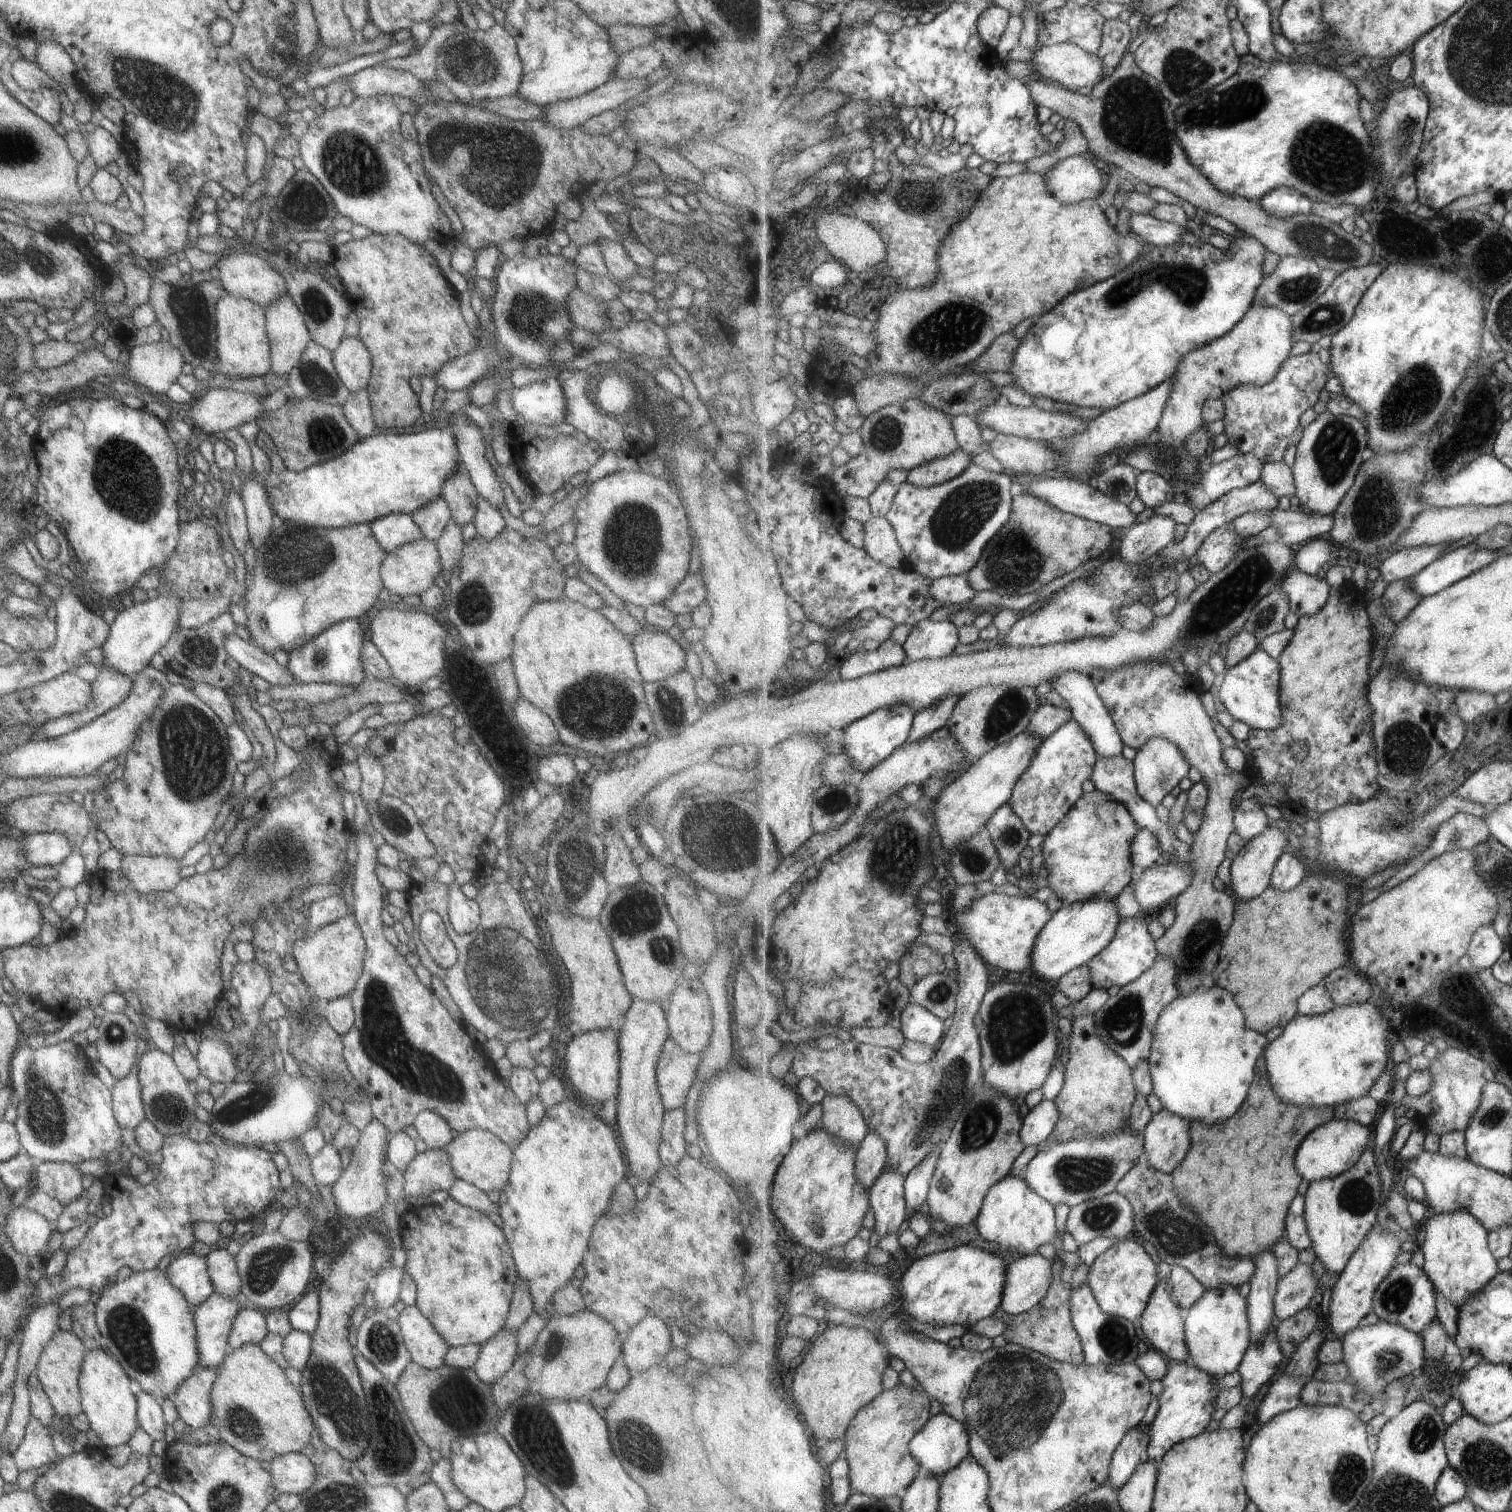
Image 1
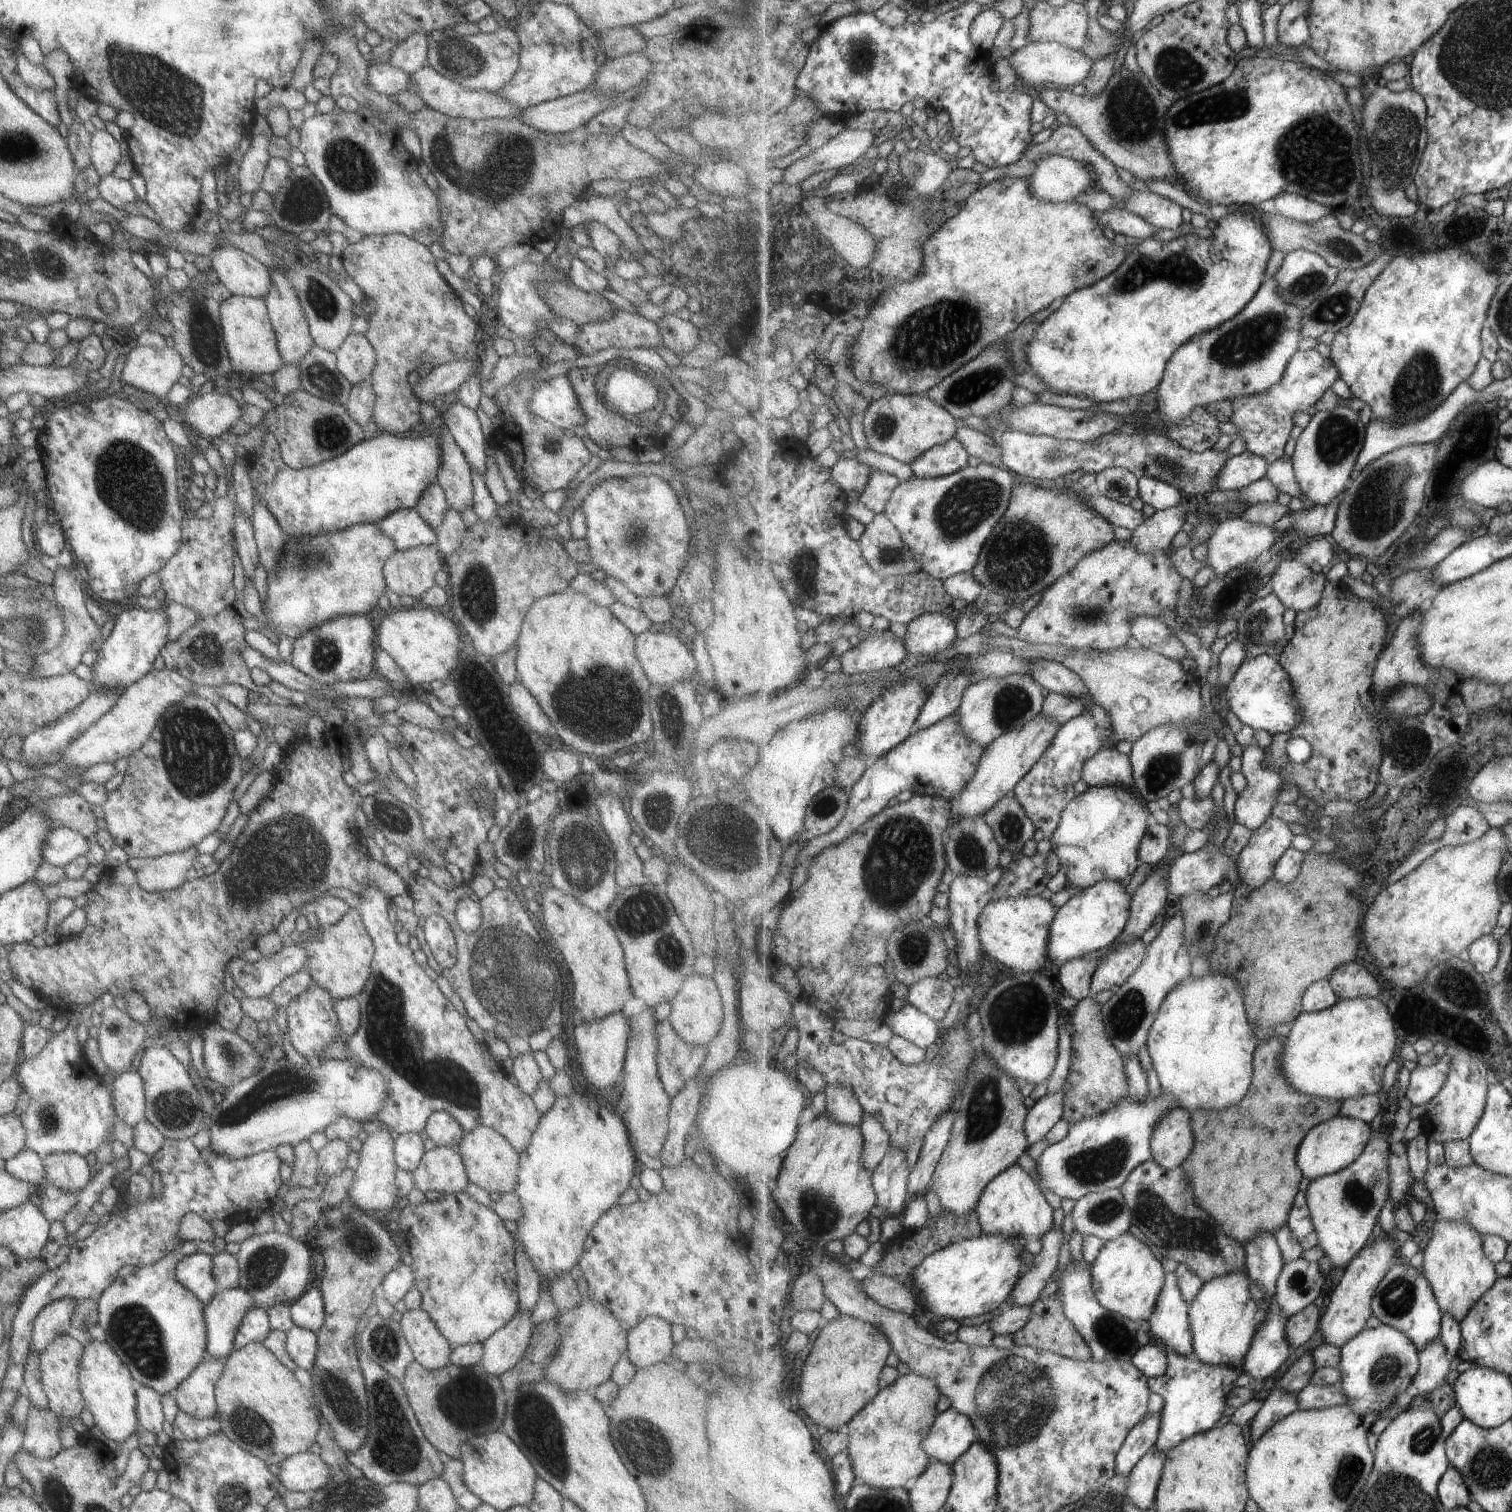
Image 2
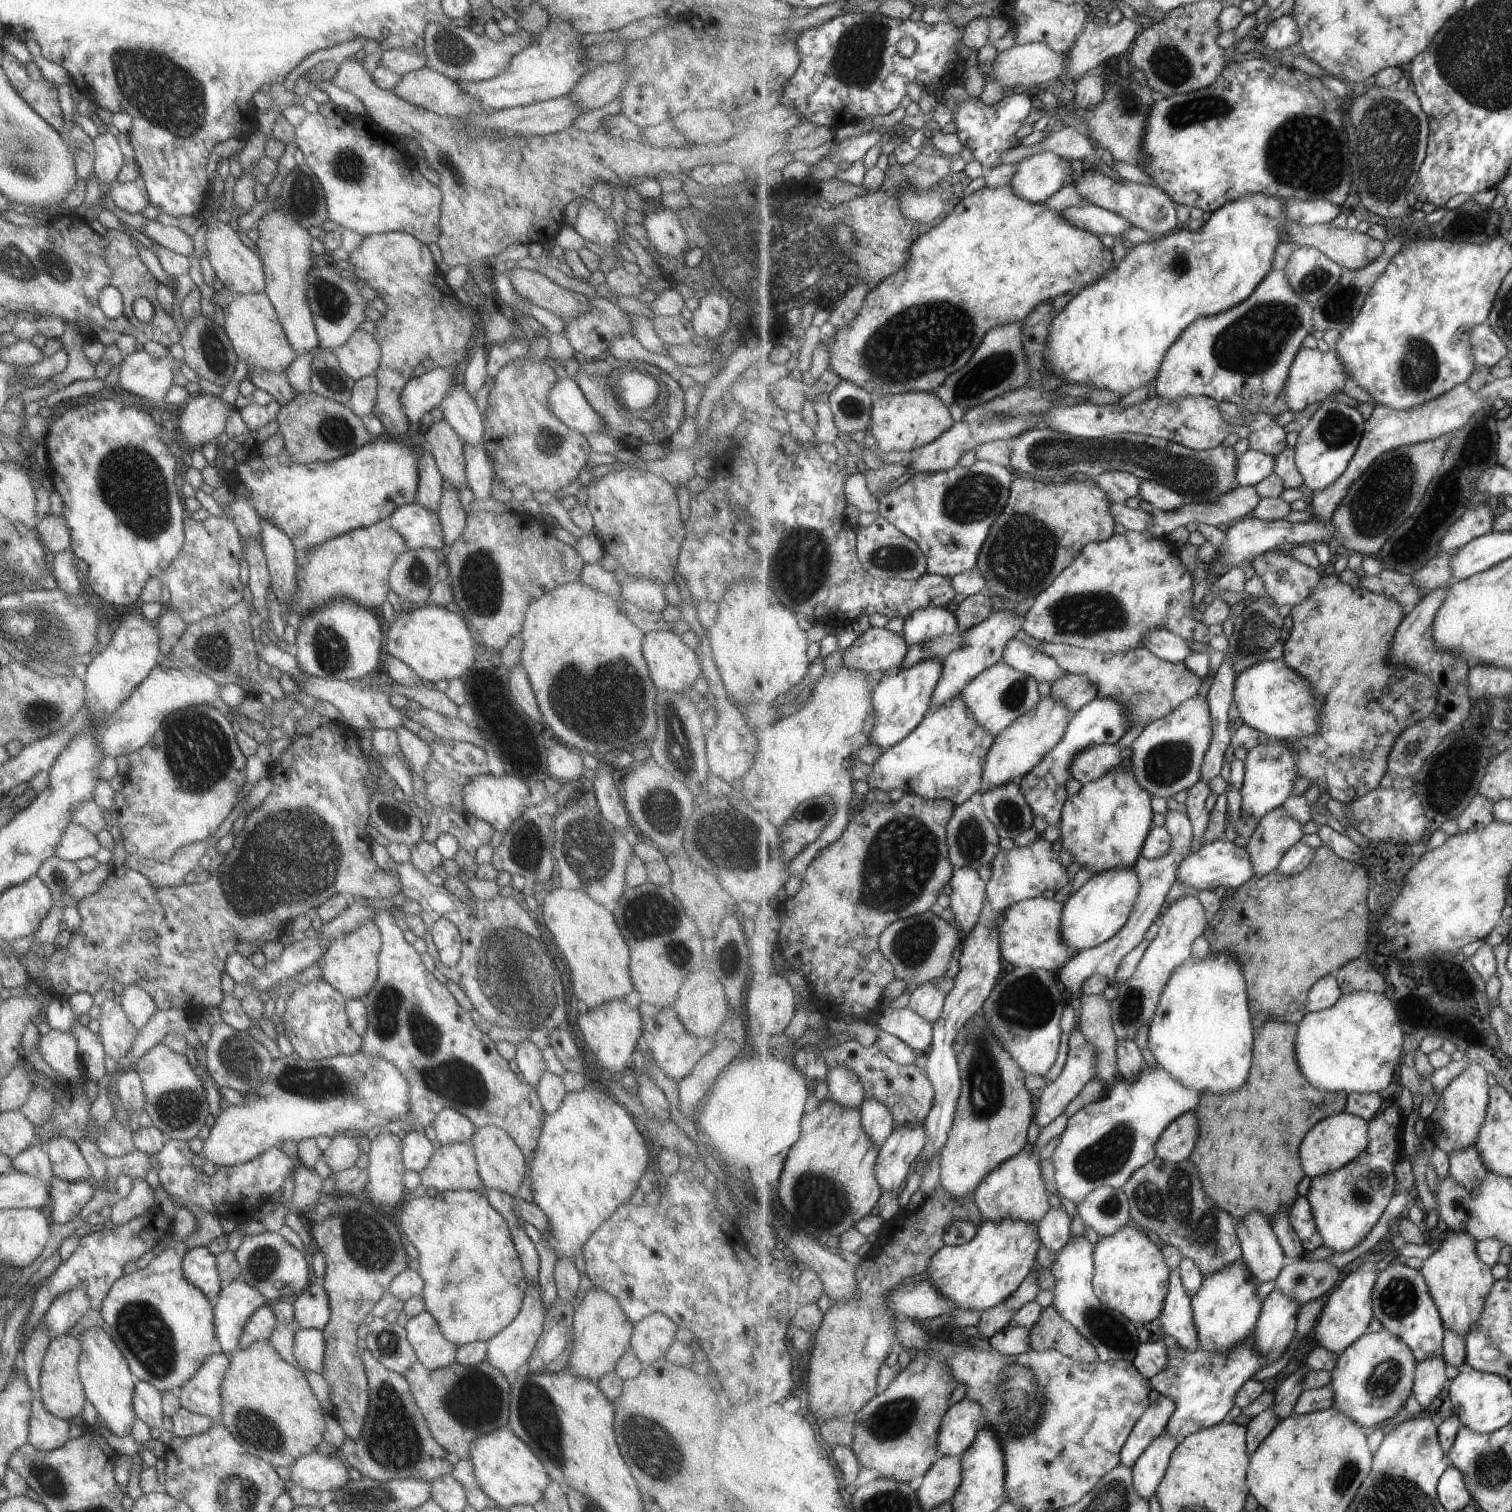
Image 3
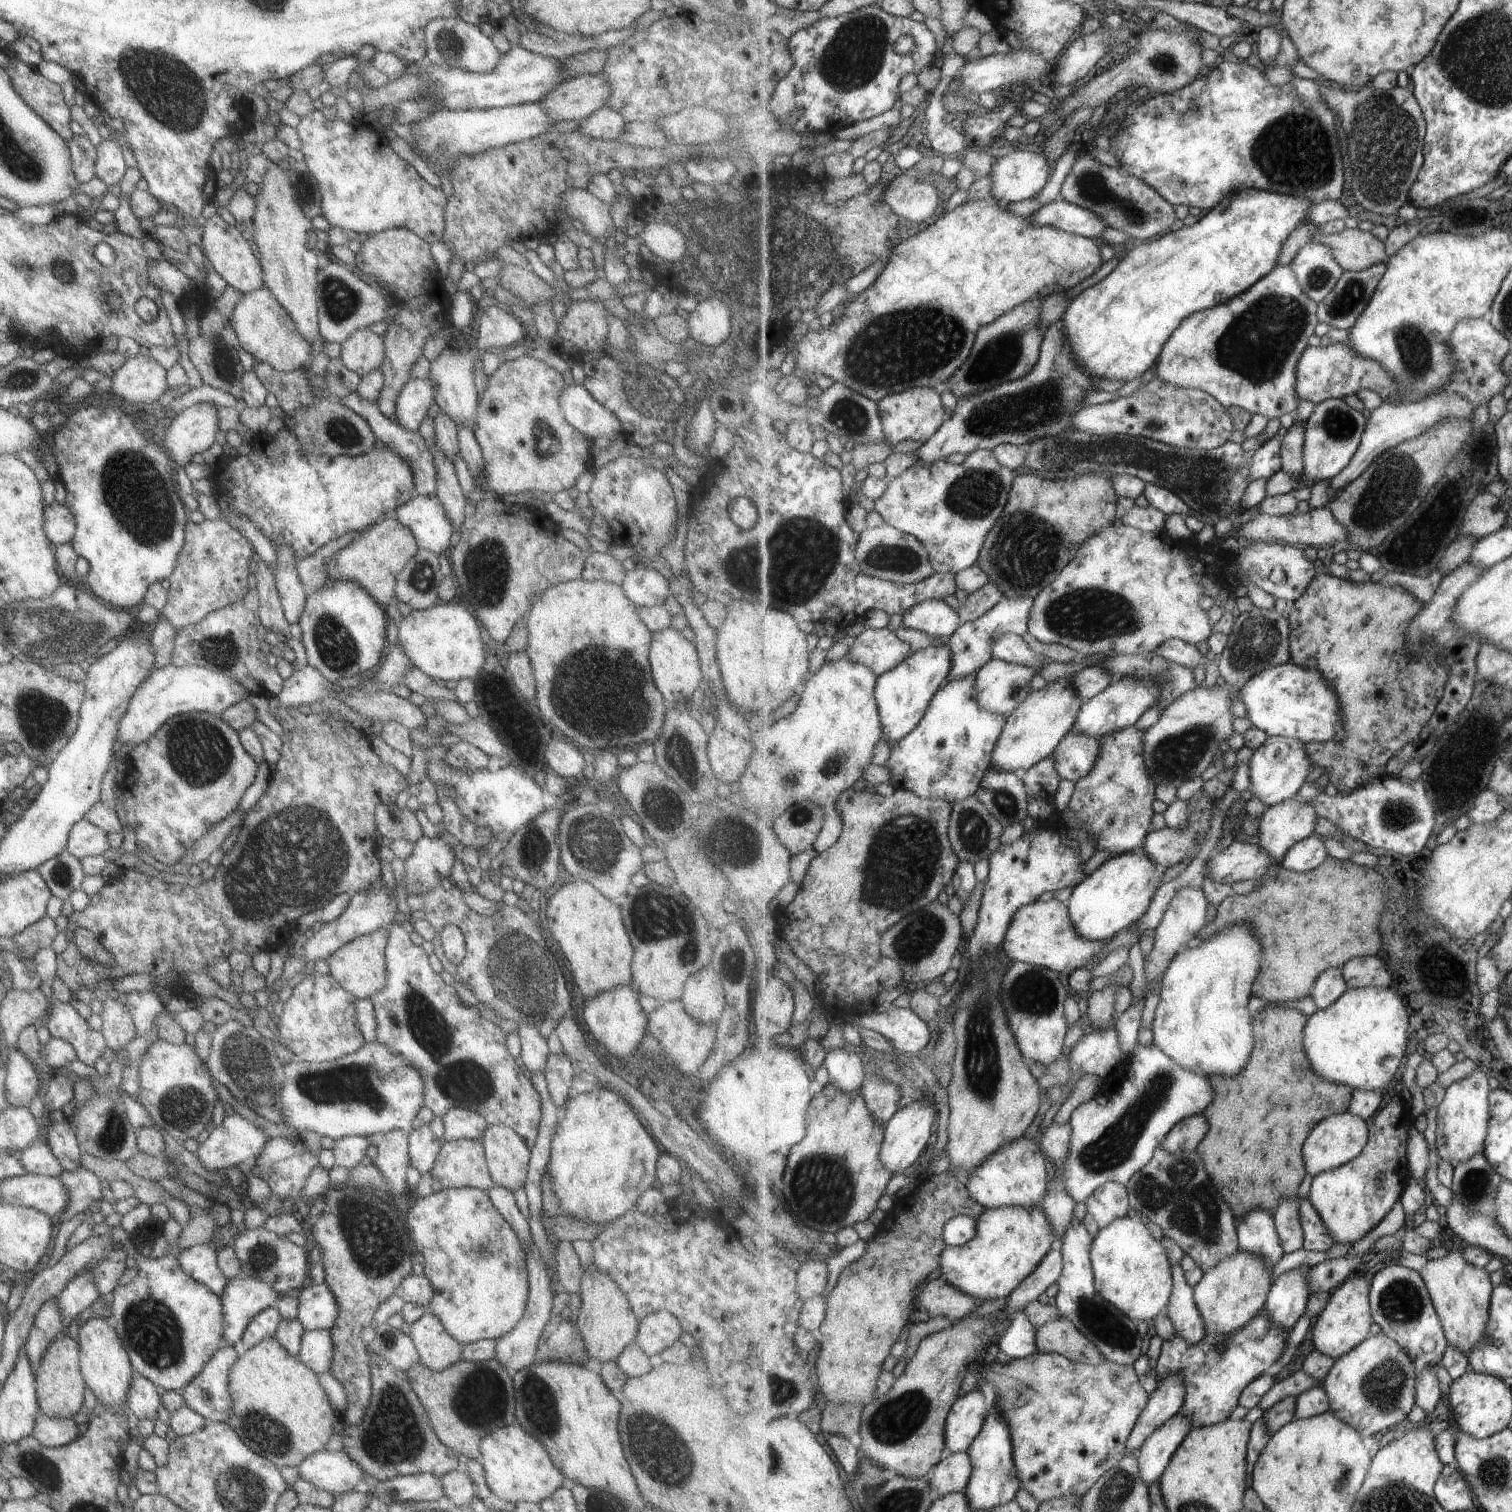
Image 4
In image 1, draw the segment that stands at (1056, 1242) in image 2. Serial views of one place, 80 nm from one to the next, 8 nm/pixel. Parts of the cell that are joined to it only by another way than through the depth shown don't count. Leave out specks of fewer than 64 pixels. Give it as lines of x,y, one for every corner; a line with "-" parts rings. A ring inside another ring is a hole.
1035,1253
1011,1262
1002,1310
1012,1316
1027,1312
1045,1298
1053,1281
1054,1258

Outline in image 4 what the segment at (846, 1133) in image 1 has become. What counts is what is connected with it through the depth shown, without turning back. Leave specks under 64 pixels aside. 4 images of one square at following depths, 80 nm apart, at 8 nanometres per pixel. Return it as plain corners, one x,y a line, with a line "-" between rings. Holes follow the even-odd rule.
845,1046
829,1050
824,1066
831,1084
842,1092
861,1091
866,1080
863,1059
863,1055
851,1054

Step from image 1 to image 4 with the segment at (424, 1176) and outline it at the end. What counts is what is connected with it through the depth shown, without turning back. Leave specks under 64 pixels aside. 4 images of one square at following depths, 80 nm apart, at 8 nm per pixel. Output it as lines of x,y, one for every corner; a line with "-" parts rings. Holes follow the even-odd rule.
457,1139
445,1142
439,1148
433,1166
429,1168
432,1182
439,1182
444,1189
447,1188
473,1188
487,1191
494,1186
485,1170
483,1148
477,1139

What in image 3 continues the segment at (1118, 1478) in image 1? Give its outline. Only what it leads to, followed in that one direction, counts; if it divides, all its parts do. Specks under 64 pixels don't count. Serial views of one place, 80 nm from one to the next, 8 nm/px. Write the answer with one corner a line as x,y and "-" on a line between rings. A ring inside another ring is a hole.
1160,1395
1159,1400
1149,1406
1149,1410
1137,1422
1136,1428
1133,1428
1133,1433
1121,1452
1121,1464
1133,1468
1145,1450
1165,1432
1173,1412
1176,1411
1177,1402
1167,1395

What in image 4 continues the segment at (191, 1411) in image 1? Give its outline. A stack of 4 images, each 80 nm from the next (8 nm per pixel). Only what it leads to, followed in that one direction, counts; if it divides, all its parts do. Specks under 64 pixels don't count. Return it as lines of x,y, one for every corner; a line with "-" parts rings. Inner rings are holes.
222,1346
203,1364
199,1373
179,1392
183,1404
206,1422
225,1422
231,1408
227,1372
241,1354
234,1346

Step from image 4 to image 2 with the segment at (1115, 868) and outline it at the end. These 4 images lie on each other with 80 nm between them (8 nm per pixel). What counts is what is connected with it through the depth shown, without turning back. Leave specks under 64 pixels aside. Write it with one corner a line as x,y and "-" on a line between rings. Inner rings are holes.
1103,880
1087,890
1069,896
1069,900
1059,909
1049,930
1049,966
1054,978
1059,970
1071,960
1085,958
1093,952
1112,946
1123,934
1130,920
1132,898
1127,884
1117,880

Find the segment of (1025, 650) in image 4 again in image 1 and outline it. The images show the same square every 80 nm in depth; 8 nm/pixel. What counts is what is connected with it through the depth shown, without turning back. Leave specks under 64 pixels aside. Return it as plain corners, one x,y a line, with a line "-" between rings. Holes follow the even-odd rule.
1075,670
1057,675
1057,678
1050,683
1054,691
1068,703
1073,718
1077,719
1077,722
1080,722
1081,726
1086,730
1089,738
1096,746
1099,756
1109,758
1121,755
1125,742
1116,727
1115,721
1112,719
1108,706
1097,692
1092,678
1088,674

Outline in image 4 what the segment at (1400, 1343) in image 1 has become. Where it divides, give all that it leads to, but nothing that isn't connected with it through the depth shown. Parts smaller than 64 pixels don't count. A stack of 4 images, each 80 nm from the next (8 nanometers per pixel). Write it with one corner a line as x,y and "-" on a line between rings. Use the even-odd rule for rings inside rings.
1380,1332
1337,1359
1321,1387
1329,1394
1330,1411
1371,1441
1393,1426
1407,1426
1406,1418
1417,1405
1416,1379
1416,1364
1407,1350

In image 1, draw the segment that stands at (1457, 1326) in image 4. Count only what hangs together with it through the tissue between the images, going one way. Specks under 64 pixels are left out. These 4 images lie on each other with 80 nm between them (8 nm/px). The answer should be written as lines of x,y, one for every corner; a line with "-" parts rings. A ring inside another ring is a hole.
1458,1210
1437,1213
1425,1223
1425,1241
1419,1248
1424,1255
1424,1271
1432,1280
1436,1292
1463,1307
1471,1296
1483,1291
1500,1273
1497,1258
1489,1248
1489,1231
1473,1213

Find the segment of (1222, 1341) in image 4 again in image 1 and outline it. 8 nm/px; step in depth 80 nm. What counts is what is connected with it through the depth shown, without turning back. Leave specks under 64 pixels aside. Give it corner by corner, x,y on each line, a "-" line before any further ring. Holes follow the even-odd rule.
1171,1361
1166,1375
1161,1380
1152,1381
1152,1393
1159,1408
1151,1422
1148,1458
1159,1463
1176,1444
1211,1429
1213,1412
1218,1408
1216,1400
1220,1395
1220,1389
1215,1386
1216,1379
1195,1364

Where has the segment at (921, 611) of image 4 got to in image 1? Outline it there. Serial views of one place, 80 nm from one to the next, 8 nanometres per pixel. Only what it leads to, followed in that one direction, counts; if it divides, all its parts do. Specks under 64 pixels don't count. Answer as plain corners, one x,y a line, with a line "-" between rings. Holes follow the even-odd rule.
925,619
912,625
911,634
902,644
906,650
904,664
923,659
942,659
953,654
959,646
958,626
951,620

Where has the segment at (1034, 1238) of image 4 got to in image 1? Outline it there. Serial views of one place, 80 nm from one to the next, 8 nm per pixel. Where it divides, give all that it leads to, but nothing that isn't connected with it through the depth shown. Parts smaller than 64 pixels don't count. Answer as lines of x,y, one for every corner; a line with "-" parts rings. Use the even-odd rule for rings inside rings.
972,1243
924,1256
904,1272
898,1308
907,1317
922,1323
960,1324
965,1327
967,1322
978,1322
999,1310
1008,1284
1008,1270
1009,1265
1001,1256

